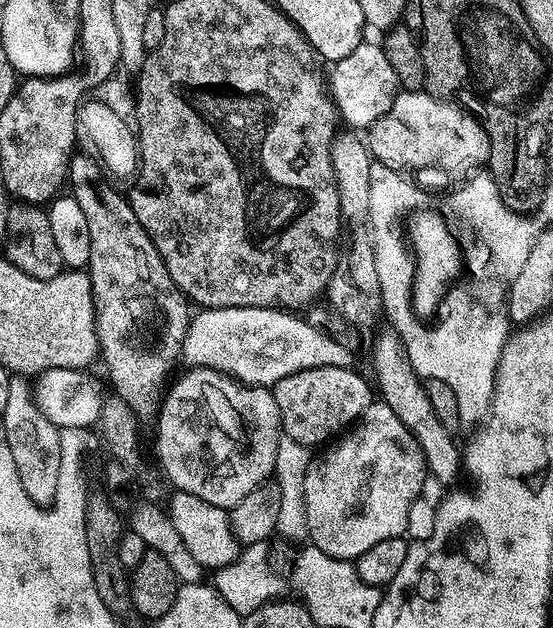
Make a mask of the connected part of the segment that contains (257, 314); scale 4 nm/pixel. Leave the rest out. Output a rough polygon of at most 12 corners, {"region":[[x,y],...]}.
{"region":[[278,307],[193,314],[185,362],[271,387],[353,351]]}

